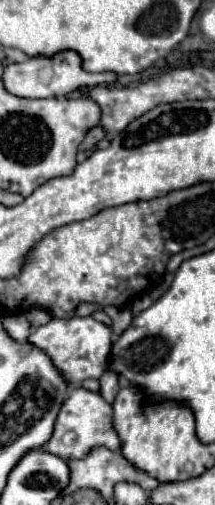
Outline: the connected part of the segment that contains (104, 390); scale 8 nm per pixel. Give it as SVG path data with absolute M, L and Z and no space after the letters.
M108 369L108 371L100 377L100 395L102 395L108 403L112 403L114 397L116 397L116 393L118 393L118 389L120 389L120 375L118 375L116 371Z

